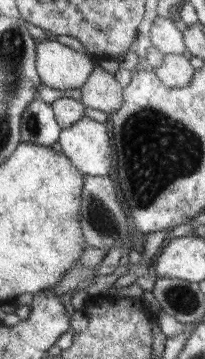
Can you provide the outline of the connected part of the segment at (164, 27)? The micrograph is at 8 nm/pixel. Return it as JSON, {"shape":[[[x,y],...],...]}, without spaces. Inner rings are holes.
{"shape":[[[159,17],[150,28],[151,44],[164,55],[183,55],[186,52],[184,34],[176,27],[173,18]]]}

